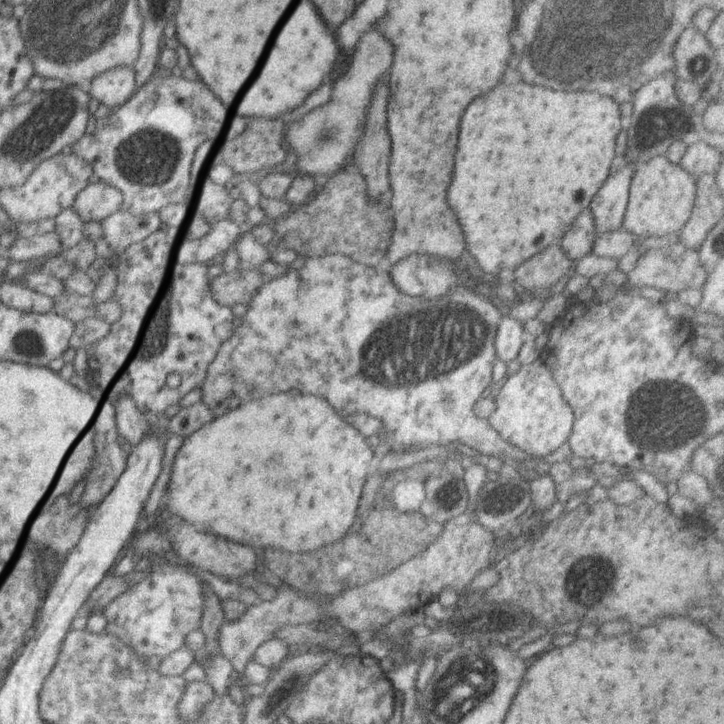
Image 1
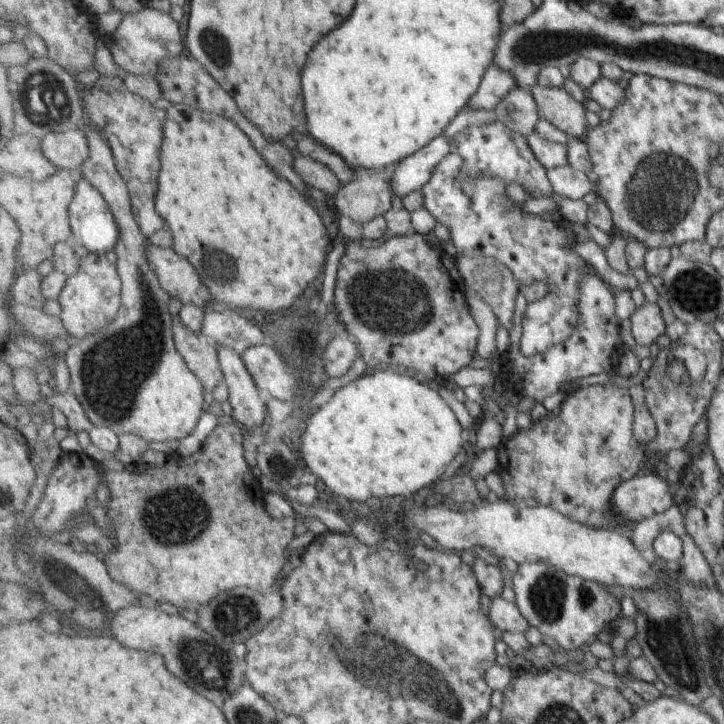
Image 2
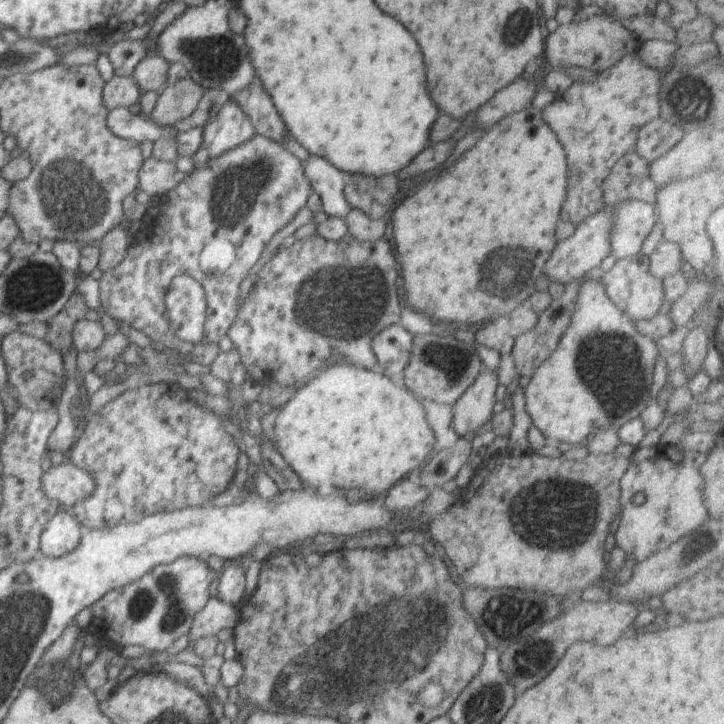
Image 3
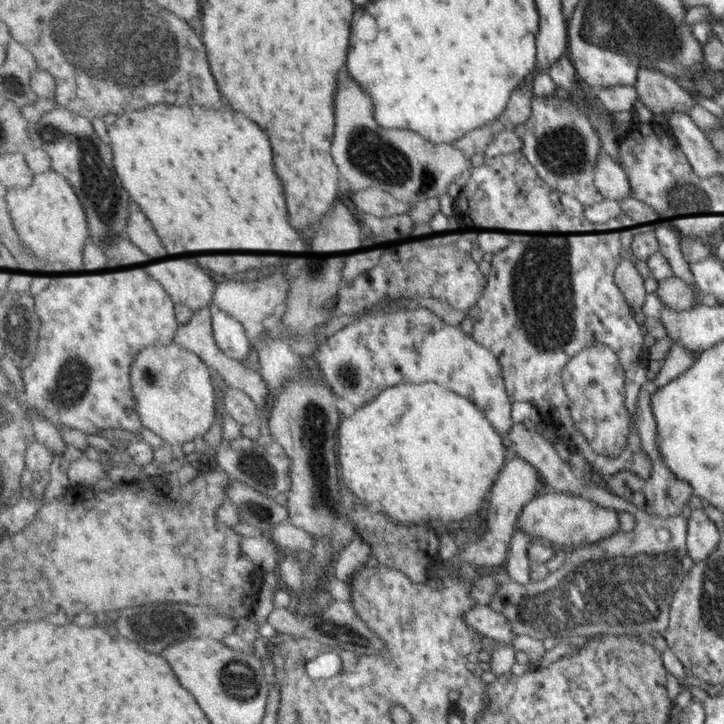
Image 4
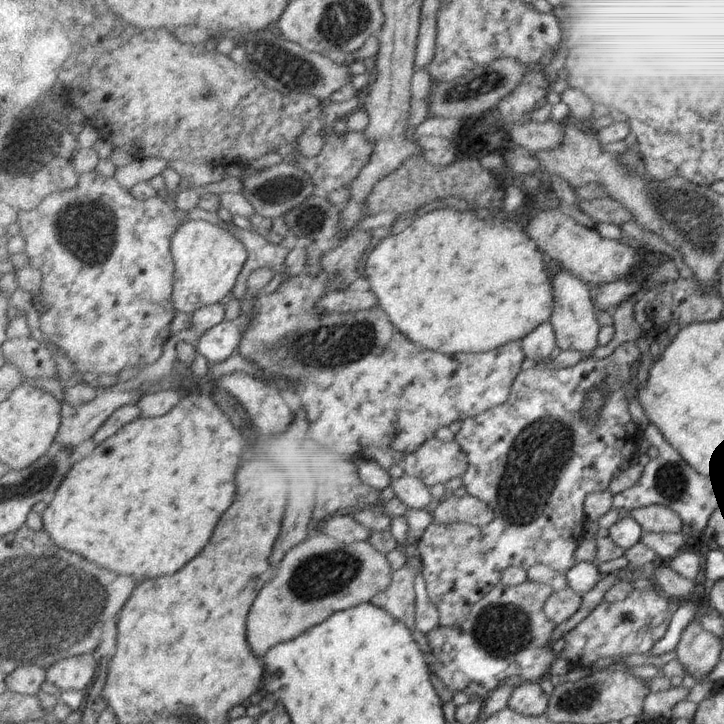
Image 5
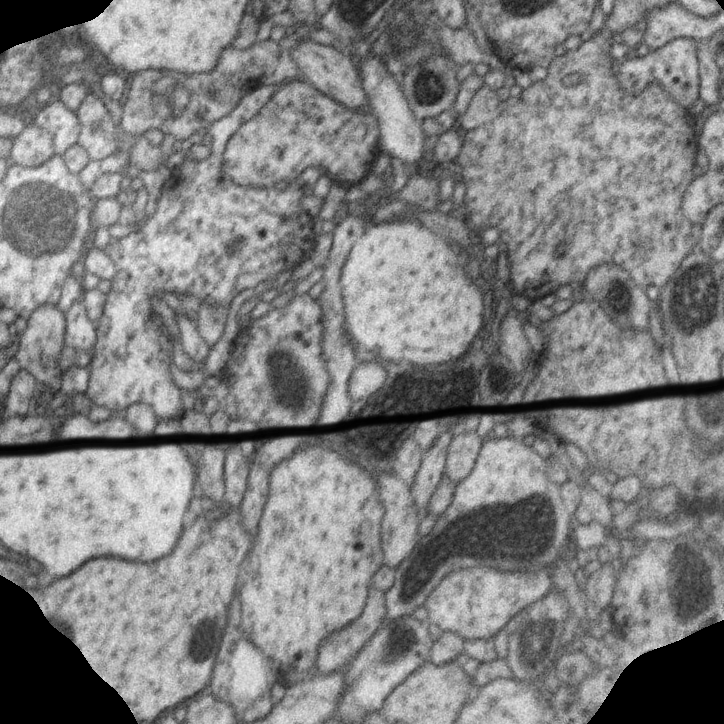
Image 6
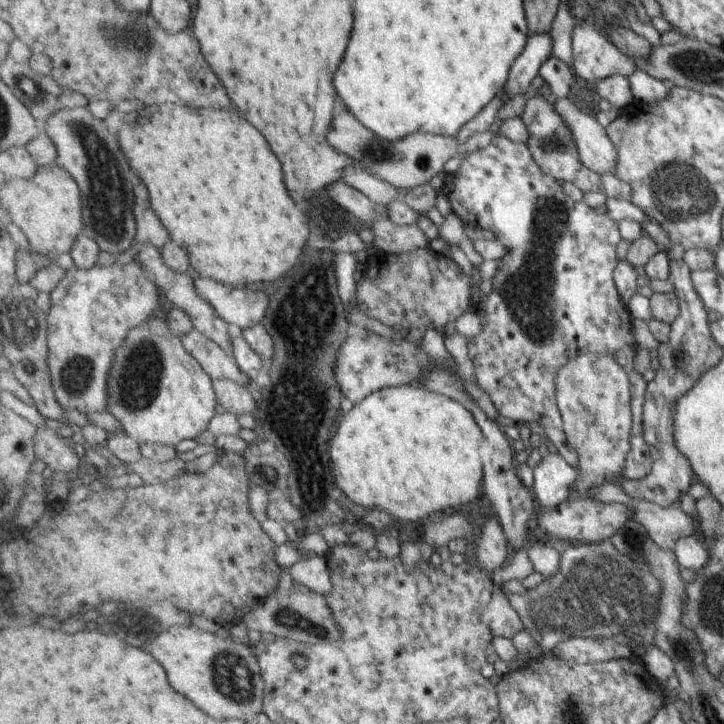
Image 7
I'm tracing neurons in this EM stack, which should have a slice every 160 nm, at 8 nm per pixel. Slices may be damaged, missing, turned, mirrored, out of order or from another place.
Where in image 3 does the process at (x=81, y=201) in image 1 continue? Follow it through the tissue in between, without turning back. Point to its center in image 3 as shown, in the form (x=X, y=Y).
(x=175, y=103)

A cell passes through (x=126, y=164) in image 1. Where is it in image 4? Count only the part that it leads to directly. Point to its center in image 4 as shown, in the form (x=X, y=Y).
(x=557, y=140)

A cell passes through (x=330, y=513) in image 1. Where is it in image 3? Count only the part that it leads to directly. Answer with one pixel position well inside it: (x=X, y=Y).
(x=347, y=428)

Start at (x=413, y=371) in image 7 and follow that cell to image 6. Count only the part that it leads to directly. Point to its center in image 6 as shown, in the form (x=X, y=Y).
(x=367, y=378)

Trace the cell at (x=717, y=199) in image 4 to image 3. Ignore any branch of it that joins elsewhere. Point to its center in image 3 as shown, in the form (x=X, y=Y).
(x=80, y=174)

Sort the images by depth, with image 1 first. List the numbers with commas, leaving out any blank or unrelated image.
1, 5, 4, 7, 6, 2, 3

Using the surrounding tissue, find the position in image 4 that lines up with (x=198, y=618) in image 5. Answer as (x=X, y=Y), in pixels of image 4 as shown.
(x=279, y=74)

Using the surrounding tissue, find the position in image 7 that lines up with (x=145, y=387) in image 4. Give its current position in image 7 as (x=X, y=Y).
(x=145, y=394)

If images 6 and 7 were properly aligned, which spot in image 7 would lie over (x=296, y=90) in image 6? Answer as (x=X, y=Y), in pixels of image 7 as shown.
(x=622, y=473)

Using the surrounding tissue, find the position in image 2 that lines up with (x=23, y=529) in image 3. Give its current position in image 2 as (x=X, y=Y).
(x=700, y=529)

